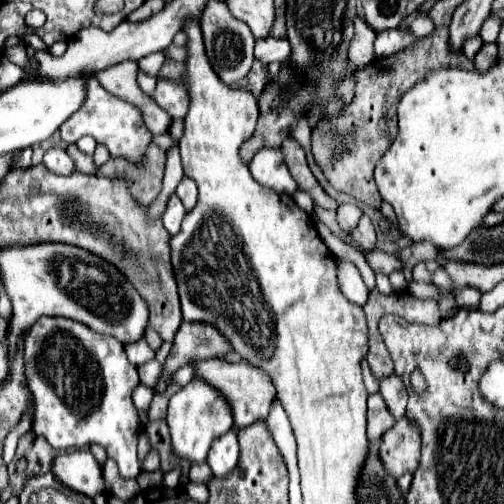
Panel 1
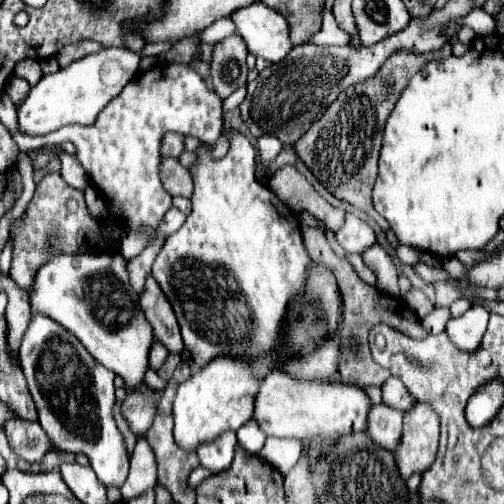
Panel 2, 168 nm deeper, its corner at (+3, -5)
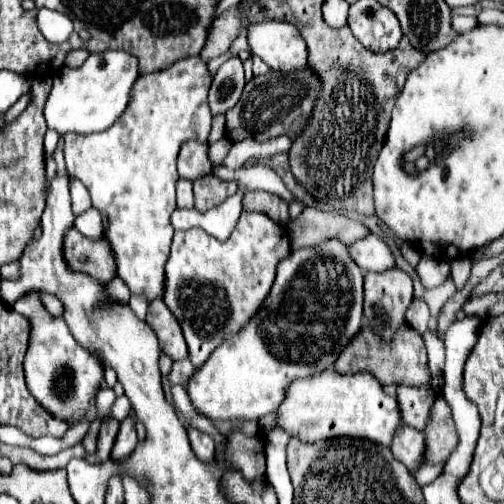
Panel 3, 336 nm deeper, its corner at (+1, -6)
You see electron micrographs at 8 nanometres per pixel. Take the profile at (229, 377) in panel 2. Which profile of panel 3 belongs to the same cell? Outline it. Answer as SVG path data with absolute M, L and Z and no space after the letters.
M339 239L323 241L317 247L291 251L277 267L275 283L259 311L249 319L247 327L235 335L227 335L211 353L211 359L189 379L187 393L199 415L209 419L261 419L273 413L285 399L291 381L321 373L337 361L341 351L363 327L363 273L347 255L347 245Z

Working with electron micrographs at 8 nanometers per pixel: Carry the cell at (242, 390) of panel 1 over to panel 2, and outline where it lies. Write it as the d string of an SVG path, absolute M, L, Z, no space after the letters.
M269 372L255 394L253 418L267 436L309 440L313 436L345 436L365 430L365 418L371 408L367 394L359 386L343 382L303 382L283 372Z

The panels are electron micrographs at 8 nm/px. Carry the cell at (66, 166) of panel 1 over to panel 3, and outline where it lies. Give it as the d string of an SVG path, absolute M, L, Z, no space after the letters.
M71 179L71 199L73 199L73 215L83 215L87 209L91 209L91 197L89 191L83 187L79 179Z

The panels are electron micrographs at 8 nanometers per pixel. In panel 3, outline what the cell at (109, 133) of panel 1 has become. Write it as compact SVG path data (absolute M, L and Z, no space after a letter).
M199 55L187 57L187 59L181 59L181 61L173 63L169 69L163 69L163 71L157 71L157 73L149 73L149 75L141 75L139 81L135 83L133 99L131 99L127 111L107 131L91 133L91 135L75 135L75 133L67 133L65 135L67 171L69 171L71 177L79 179L87 187L87 191L91 193L91 199L93 199L93 207L103 217L103 237L111 245L111 251L113 251L113 257L115 257L115 263L117 263L117 277L121 277L127 283L127 287L129 287L129 291L133 295L147 297L147 303L151 303L153 299L163 299L163 291L165 291L165 263L169 259L169 249L171 249L171 241L173 241L173 227L171 227L169 215L177 209L177 205L175 205L175 185L177 185L179 173L175 169L175 161L177 161L177 153L179 153L179 149L181 149L181 145L185 141L191 141L191 139L193 141L201 141L201 143L207 141L207 135L211 131L211 111L209 111L209 105L207 105L209 87L211 87L211 73L209 73L207 65L203 63L203 59Z

